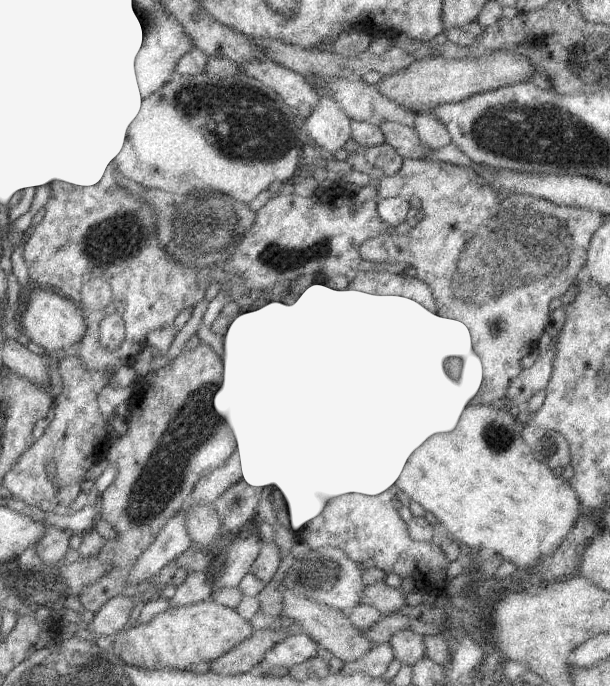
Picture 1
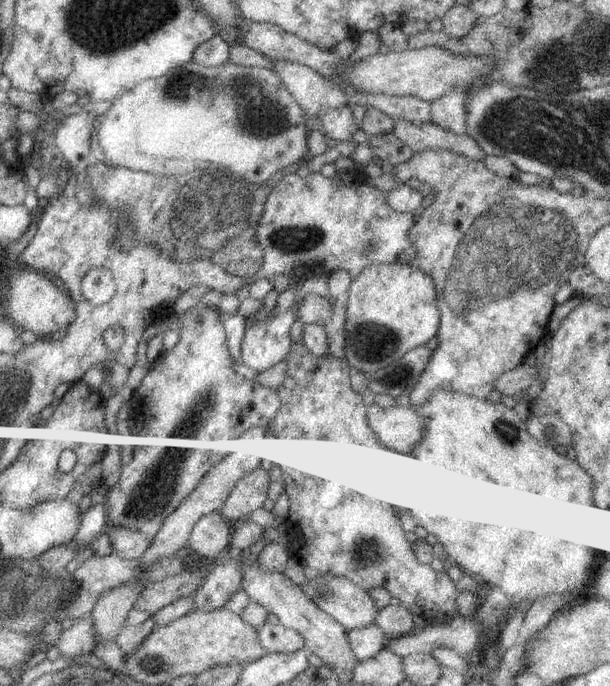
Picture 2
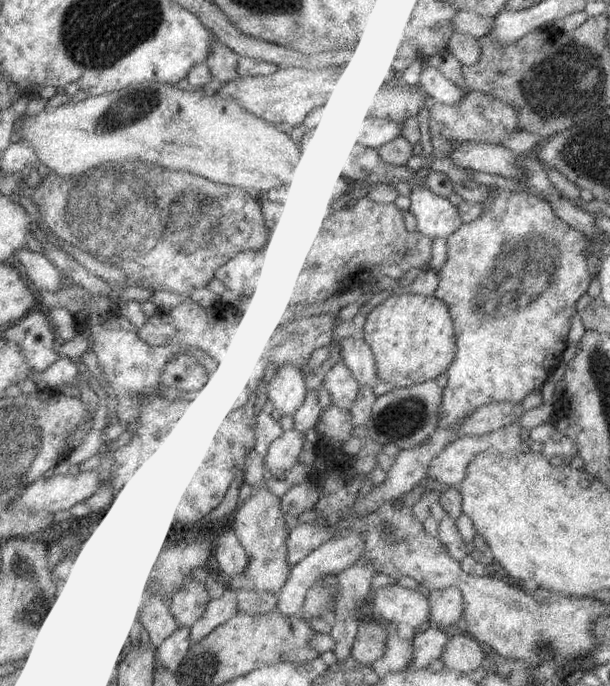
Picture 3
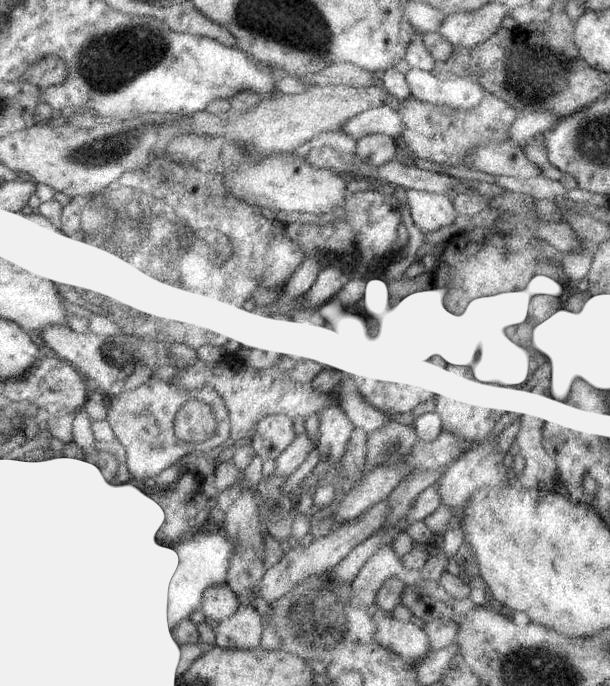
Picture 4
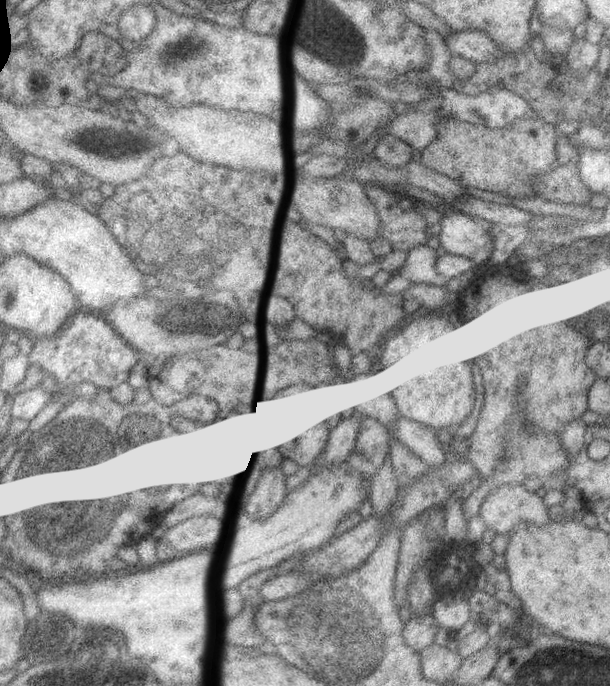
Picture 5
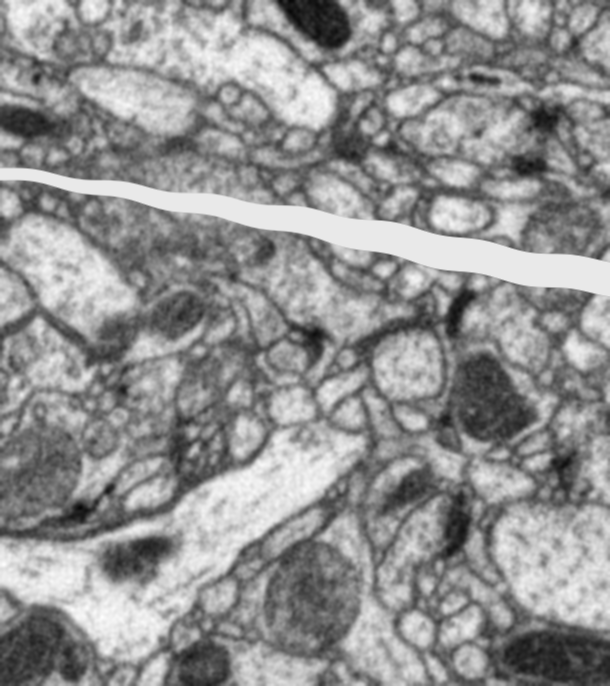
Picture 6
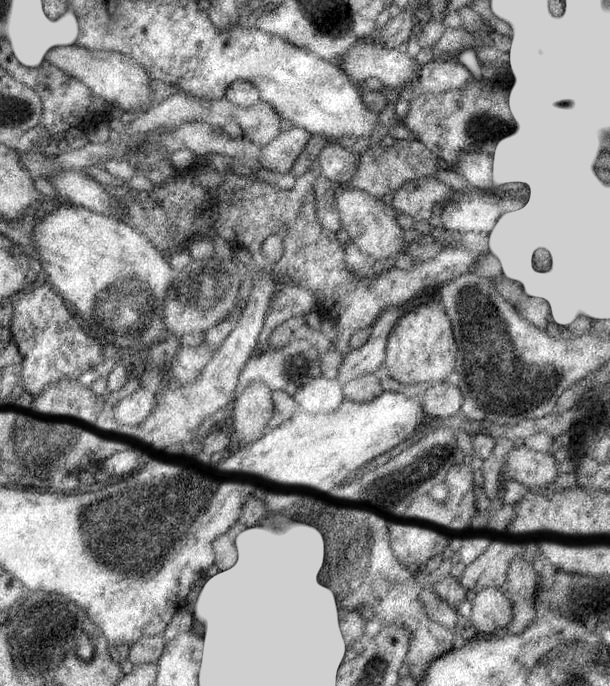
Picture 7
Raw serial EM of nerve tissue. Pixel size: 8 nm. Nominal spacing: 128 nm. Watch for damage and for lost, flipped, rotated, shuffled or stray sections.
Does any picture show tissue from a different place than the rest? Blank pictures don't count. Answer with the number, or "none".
none

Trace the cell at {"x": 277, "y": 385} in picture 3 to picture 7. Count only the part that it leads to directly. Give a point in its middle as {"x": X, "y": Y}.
{"x": 321, "y": 394}

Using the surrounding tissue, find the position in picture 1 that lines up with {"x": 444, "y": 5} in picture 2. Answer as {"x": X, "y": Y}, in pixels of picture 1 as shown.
{"x": 442, "y": 19}

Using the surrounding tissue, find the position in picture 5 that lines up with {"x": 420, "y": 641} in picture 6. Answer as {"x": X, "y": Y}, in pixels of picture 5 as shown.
{"x": 446, "y": 684}

